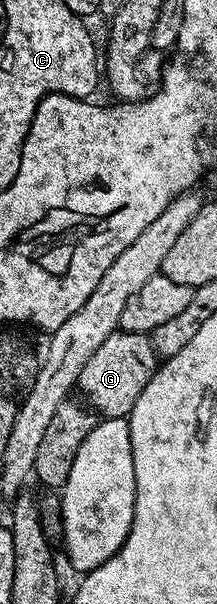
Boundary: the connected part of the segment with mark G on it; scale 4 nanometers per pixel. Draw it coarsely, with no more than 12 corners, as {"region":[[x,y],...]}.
{"region":[[119,330],[80,370],[99,417],[126,418],[155,371],[149,339]]}

